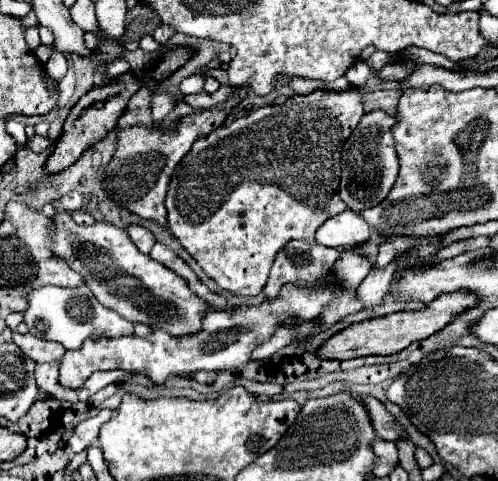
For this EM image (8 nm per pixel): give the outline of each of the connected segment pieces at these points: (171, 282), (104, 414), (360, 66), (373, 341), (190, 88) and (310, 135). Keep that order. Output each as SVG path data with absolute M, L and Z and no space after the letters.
M55 217L55 227L55 253L63 257L71 269L83 275L85 285L91 287L99 303L117 311L123 319L131 323L145 323L173 337L181 337L197 333L203 317L213 311L205 299L197 297L189 289L189 283L183 277L153 261L149 255L143 255L123 229L111 223L79 227L71 217Z
M103 409L103 411L99 411L95 417L79 423L79 425L75 427L75 433L73 433L73 439L71 439L71 449L73 449L75 453L79 453L79 451L85 451L85 449L89 449L91 445L95 445L97 439L99 439L99 429L101 429L101 425L107 423L107 421L111 419L111 415L113 415L111 409Z
M359 59L351 69L348 69L345 76L353 86L360 87L372 73L373 69L367 65L367 61Z
M467 291L463 293L451 293L451 295L441 295L439 299L431 301L425 309L421 311L405 311L405 313L393 313L387 317L377 317L371 321L361 321L355 325L349 325L347 329L335 333L333 337L329 337L319 349L317 355L321 359L353 359L353 357L365 357L365 355L393 355L399 353L401 349L409 347L413 341L425 339L433 333L437 333L439 329L443 329L457 313L475 307L479 299L475 299L475 295L467 295Z
M195 73L195 75L187 77L187 79L183 79L181 85L179 85L179 89L181 89L183 95L199 93L199 91L203 91L203 83L205 83L205 77L201 73Z
M319 89L307 95L293 95L283 105L255 109L247 117L235 119L231 125L219 127L211 135L195 141L185 159L175 167L165 199L169 229L221 289L259 295L283 243L291 239L313 243L317 227L347 209L339 197L339 151L365 115L365 95L363 89Z

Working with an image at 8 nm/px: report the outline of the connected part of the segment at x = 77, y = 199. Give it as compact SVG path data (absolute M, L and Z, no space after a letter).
M71 191L70 193L63 195L59 201L61 201L61 205L63 205L65 209L75 211L75 209L81 209L81 205L83 205L83 195L77 191Z

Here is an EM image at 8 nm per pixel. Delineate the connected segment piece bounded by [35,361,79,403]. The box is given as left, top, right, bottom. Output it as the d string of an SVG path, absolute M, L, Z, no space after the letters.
M59 361L53 363L43 363L35 367L35 379L37 379L37 387L57 399L65 399L65 401L79 401L77 389L69 389L63 387L59 383Z

